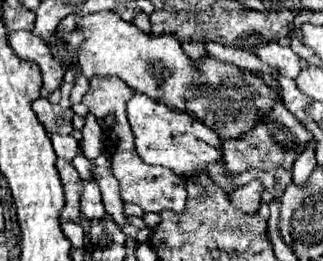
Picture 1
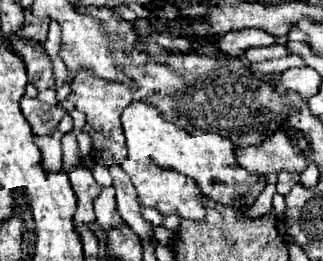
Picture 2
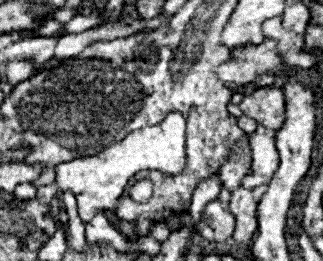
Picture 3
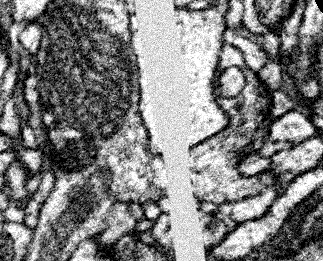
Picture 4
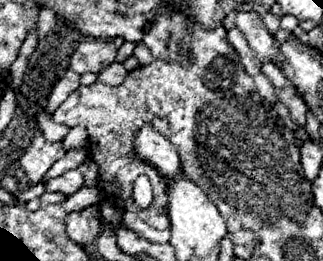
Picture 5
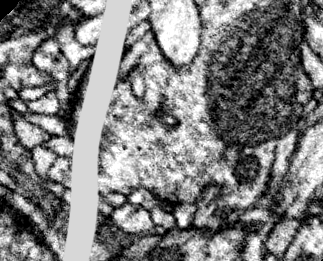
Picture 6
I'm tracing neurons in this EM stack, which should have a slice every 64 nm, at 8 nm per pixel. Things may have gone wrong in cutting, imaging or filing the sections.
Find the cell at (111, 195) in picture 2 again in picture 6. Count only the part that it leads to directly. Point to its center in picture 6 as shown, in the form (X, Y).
(48, 103)

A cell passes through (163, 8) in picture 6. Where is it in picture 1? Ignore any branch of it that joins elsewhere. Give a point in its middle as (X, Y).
(182, 142)

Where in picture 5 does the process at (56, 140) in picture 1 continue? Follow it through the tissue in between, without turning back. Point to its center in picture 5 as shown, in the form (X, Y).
(64, 88)

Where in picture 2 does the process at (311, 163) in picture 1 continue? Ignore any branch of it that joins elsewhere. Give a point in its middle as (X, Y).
(310, 178)

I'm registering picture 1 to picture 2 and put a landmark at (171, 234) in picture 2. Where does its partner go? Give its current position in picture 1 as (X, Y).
(158, 231)

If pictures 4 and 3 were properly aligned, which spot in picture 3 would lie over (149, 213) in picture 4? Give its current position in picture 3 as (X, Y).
(232, 93)

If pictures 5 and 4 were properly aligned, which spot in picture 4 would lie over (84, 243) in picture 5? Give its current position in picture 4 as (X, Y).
(304, 63)

